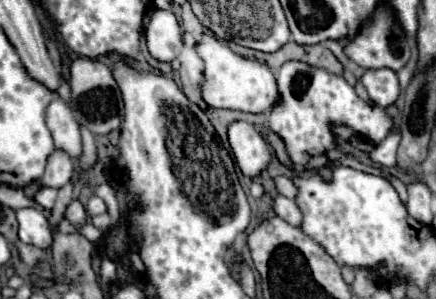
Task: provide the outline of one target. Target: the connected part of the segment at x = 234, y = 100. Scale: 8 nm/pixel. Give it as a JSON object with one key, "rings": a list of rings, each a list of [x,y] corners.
{"rings":[[[202,34],[194,46],[196,54],[204,62],[200,94],[202,100],[212,108],[232,108],[242,112],[268,112],[278,100],[278,88],[274,74],[256,60],[244,58],[232,52],[228,46],[210,34]]]}

